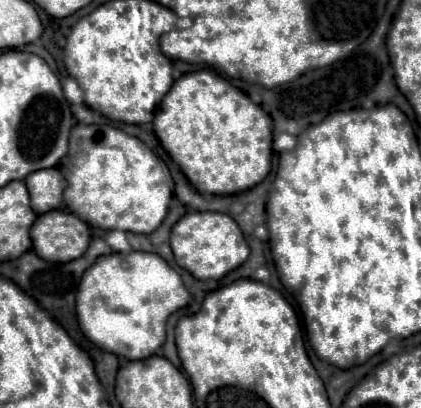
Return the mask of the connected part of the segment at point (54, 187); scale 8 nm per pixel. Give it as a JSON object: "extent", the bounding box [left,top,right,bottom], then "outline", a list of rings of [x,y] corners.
{"extent":[25,168,65,214],"outline":[[[47,168],[41,172],[29,174],[25,178],[25,186],[29,190],[33,210],[37,214],[51,212],[53,208],[59,208],[63,202],[65,178],[57,168]]]}

